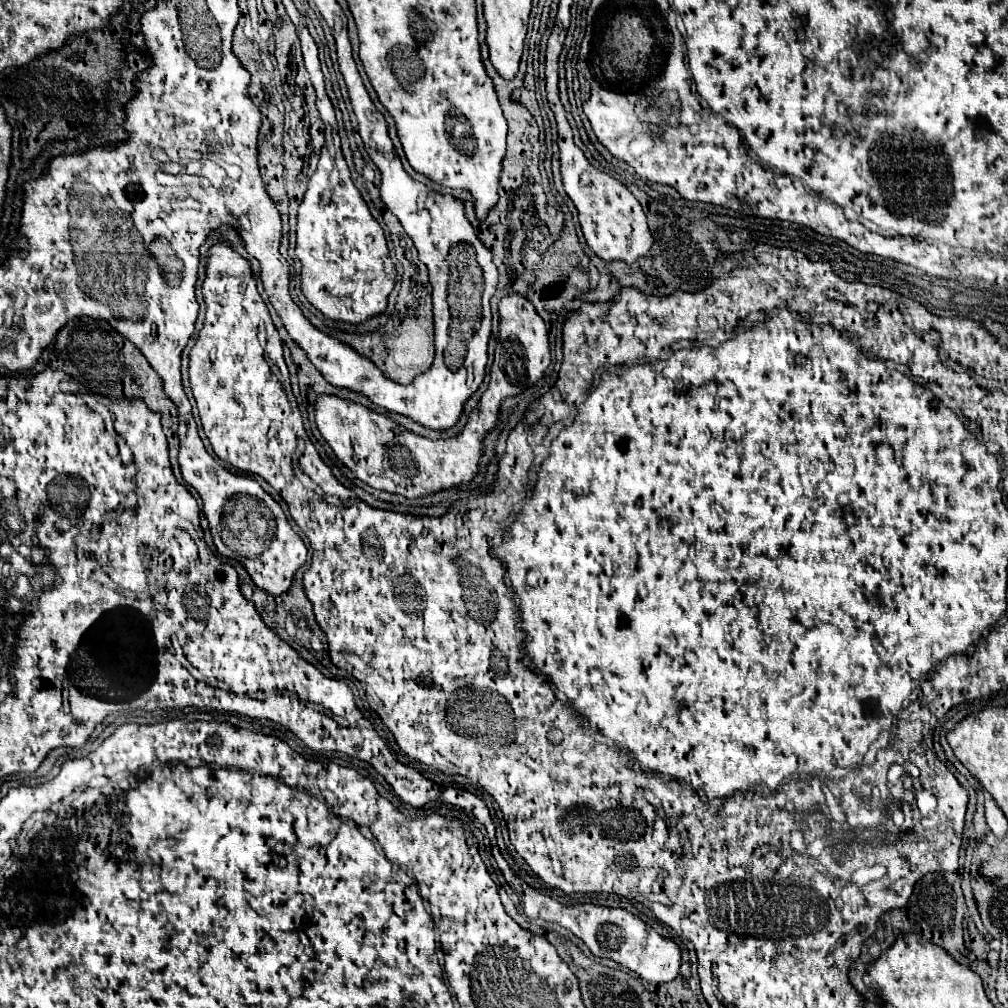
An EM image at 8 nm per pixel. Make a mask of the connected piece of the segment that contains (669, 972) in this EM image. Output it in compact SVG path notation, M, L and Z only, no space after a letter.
M523 884L521 892L521 906L529 918L541 918L547 922L555 922L567 930L571 930L577 938L585 942L585 946L593 952L593 956L605 956L615 960L617 964L637 972L647 982L671 982L679 974L681 966L681 950L673 940L651 932L643 920L633 916L621 908L605 908L595 904L577 904L577 906L563 906L561 902L543 896L541 892L533 890L531 886Z

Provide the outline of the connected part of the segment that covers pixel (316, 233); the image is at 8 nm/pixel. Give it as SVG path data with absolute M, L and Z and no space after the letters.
M327 138L319 168L309 180L309 188L303 196L297 216L297 244L295 254L301 260L301 290L305 298L321 310L329 320L347 322L347 324L363 324L367 318L383 314L387 308L387 298L395 286L395 264L391 260L383 228L371 216L365 200L359 190L353 186L349 168L341 154L339 138Z

